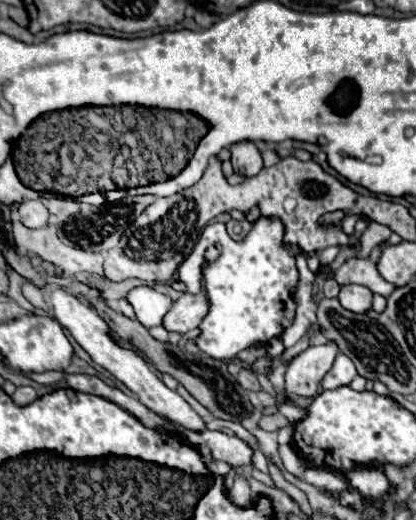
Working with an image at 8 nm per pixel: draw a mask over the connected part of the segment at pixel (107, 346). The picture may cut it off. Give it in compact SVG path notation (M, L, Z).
M57 289L51 293L49 297L51 305L53 305L53 315L55 319L65 325L71 335L75 337L75 341L91 355L91 359L95 363L99 363L103 369L107 369L113 377L117 377L117 381L121 381L135 397L141 405L145 405L147 409L151 409L153 413L161 415L161 417L167 417L169 421L173 423L179 423L183 425L185 429L191 429L191 431L205 431L205 421L193 411L193 407L177 395L177 391L171 391L157 375L155 371L149 367L149 363L145 359L141 359L137 353L117 345L111 337L109 337L109 327L105 325L105 321L93 311L89 309L89 305L81 303L77 297L73 297L69 291L65 289Z

